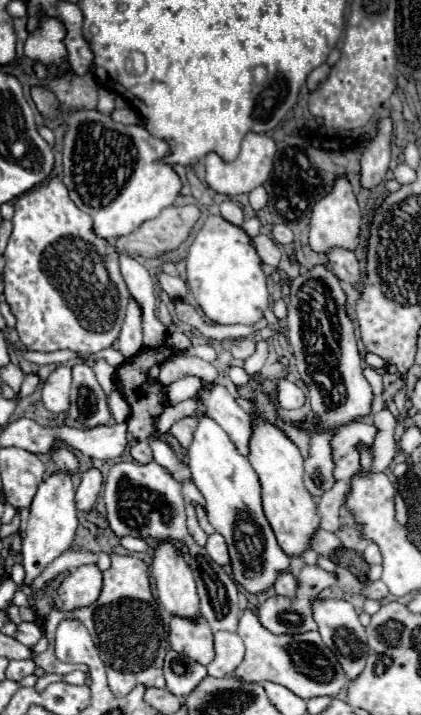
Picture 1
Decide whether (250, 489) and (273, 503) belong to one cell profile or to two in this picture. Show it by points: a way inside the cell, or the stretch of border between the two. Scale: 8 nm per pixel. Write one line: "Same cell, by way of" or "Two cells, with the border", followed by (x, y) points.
Two cells, with the border (247, 456), (252, 468), (254, 468), (260, 479), (261, 501), (264, 514), (276, 535), (280, 548), (292, 559)

